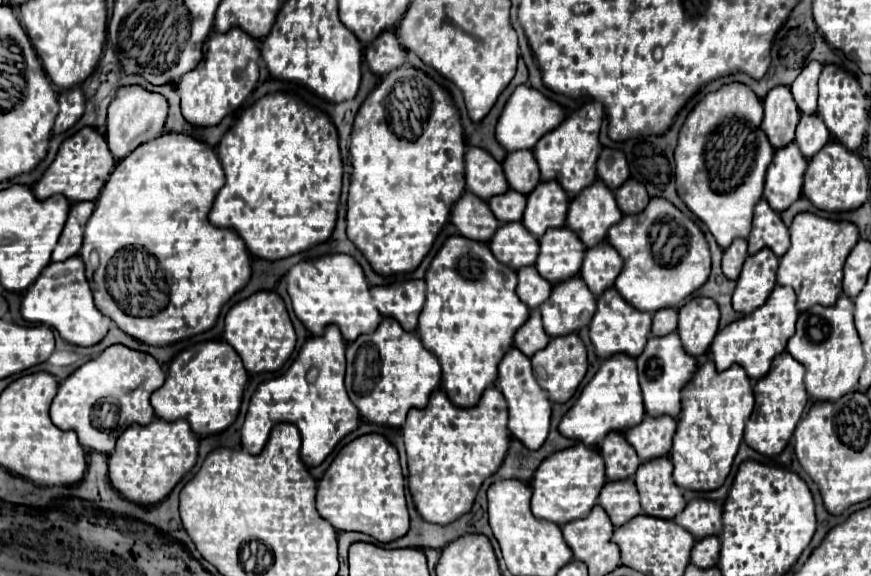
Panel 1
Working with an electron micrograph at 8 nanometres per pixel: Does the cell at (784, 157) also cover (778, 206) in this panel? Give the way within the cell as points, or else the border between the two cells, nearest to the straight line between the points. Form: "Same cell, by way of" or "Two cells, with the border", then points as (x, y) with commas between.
Same cell, by way of (786, 203)

